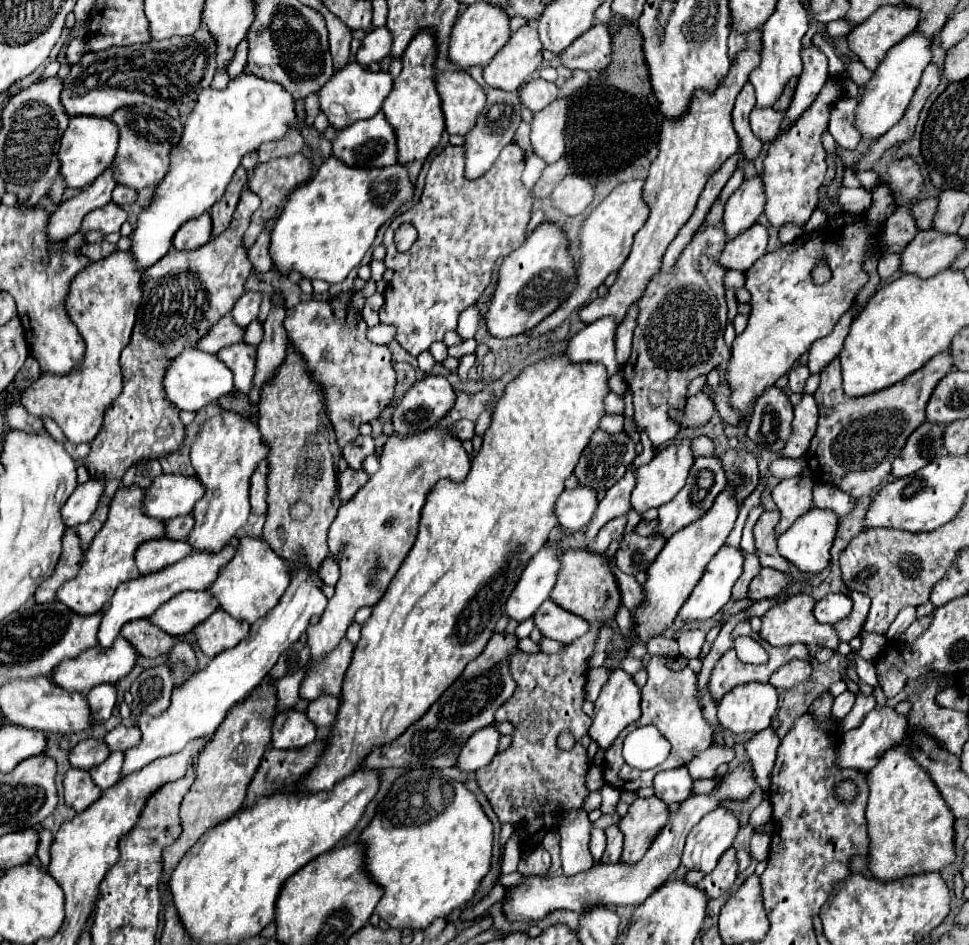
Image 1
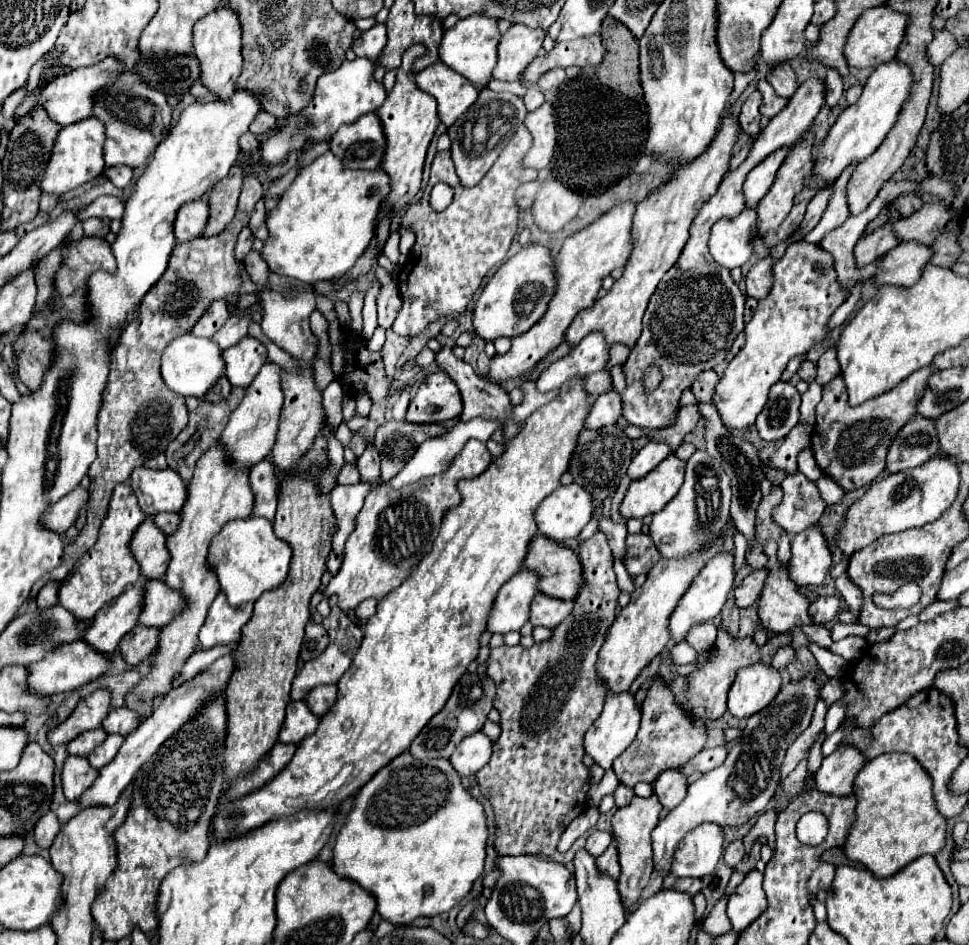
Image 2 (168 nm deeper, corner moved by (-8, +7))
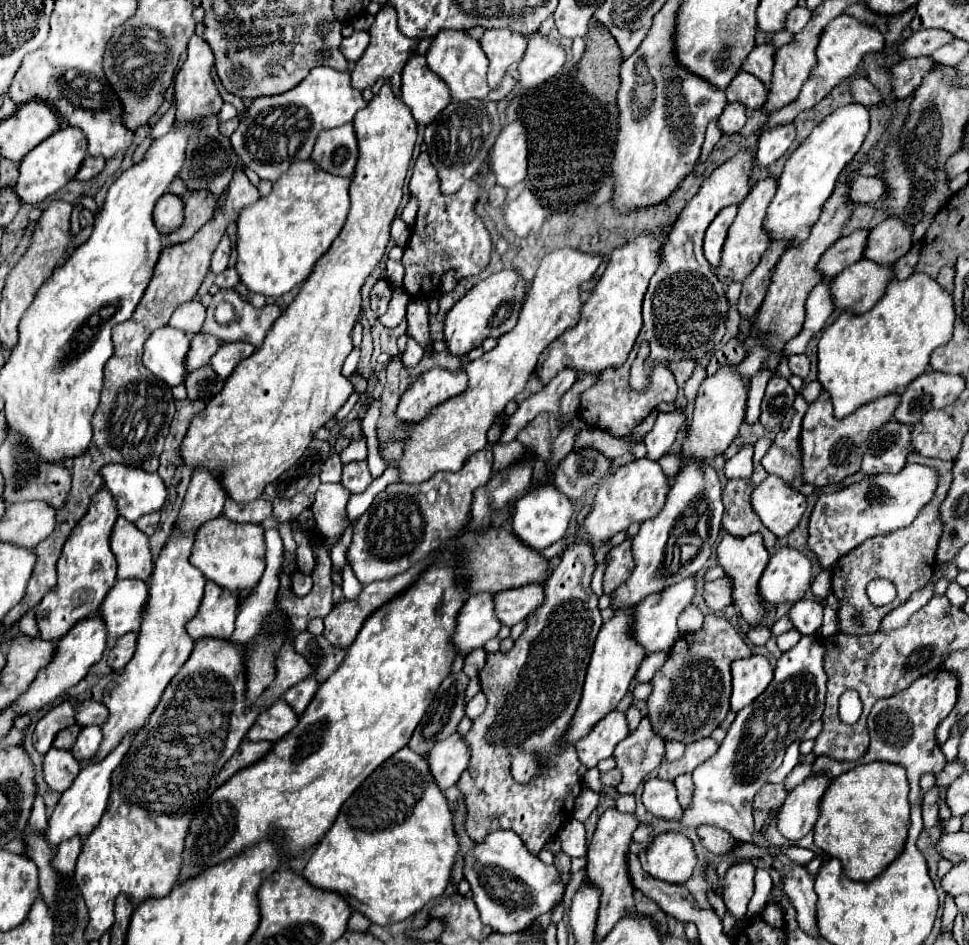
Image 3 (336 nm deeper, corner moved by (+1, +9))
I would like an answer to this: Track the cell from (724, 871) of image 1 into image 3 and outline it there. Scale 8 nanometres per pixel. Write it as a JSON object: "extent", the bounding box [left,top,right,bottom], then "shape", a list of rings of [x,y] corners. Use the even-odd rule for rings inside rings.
{"extent":[697,825,735,855],"shape":[[[701,825],[701,827],[697,829],[697,833],[699,833],[703,845],[705,845],[711,853],[715,853],[715,855],[725,855],[725,853],[729,853],[729,851],[735,847],[735,839],[733,839],[727,831],[723,831],[723,829],[719,829],[719,827]]]}

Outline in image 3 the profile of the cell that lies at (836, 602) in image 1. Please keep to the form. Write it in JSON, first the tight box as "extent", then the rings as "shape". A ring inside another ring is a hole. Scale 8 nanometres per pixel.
{"extent":[789,599,823,635],"shape":[[[801,599],[791,607],[789,617],[799,633],[815,635],[823,621],[823,605],[815,599]]]}

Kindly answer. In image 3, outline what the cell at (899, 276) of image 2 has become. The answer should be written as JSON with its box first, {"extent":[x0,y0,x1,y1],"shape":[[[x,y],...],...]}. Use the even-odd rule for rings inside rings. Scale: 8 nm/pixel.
{"extent":[831,259,893,313],"shape":[[[861,259],[841,271],[831,285],[833,303],[837,309],[855,313],[869,311],[893,281],[893,265],[877,265],[877,261]]]}

